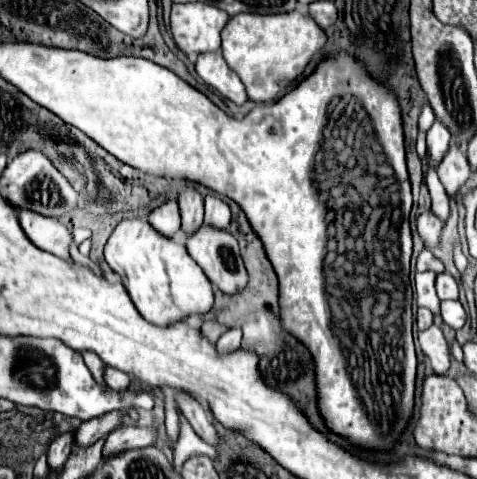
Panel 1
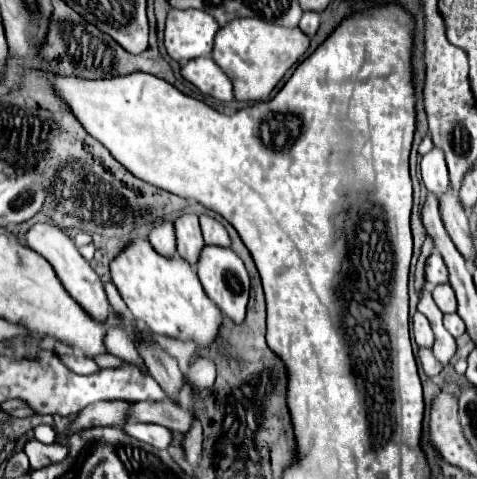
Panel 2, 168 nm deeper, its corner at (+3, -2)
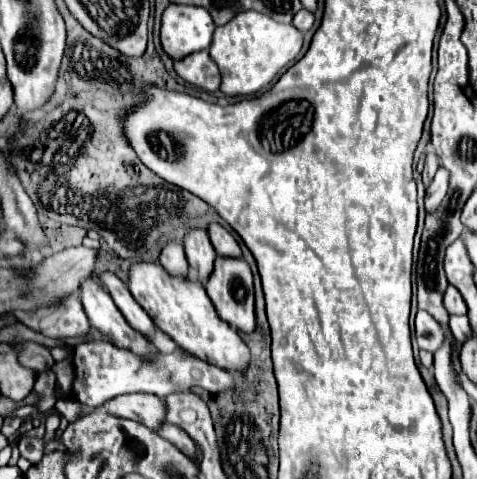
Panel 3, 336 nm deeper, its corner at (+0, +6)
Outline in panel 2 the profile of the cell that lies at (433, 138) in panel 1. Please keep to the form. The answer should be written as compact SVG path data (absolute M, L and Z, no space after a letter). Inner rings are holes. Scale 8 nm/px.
M433 148L421 158L421 176L429 192L445 192L449 186L449 172L443 148Z

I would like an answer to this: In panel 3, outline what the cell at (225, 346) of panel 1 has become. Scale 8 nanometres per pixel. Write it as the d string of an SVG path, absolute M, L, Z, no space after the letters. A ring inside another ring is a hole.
M155 327L152 333L152 343L158 350L158 356L154 360L142 360L134 356L132 352L112 348L110 342L88 342L80 344L74 350L74 382L72 382L72 396L86 404L88 408L100 408L108 400L120 396L120 394L154 394L160 398L166 398L170 392L184 392L192 386L200 386L212 394L234 390L234 376L214 364L208 364L204 360L198 360L194 356L182 358L178 345L159 328Z

